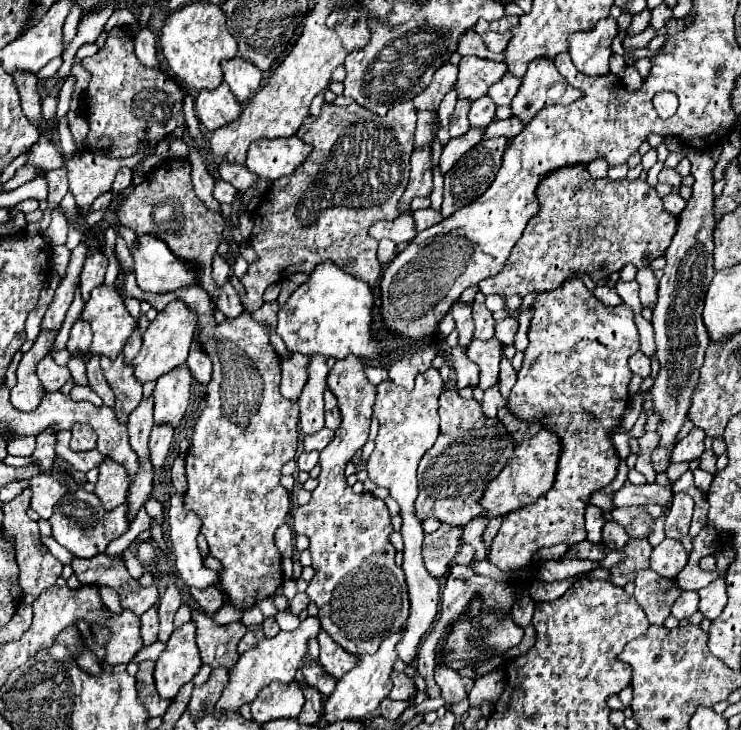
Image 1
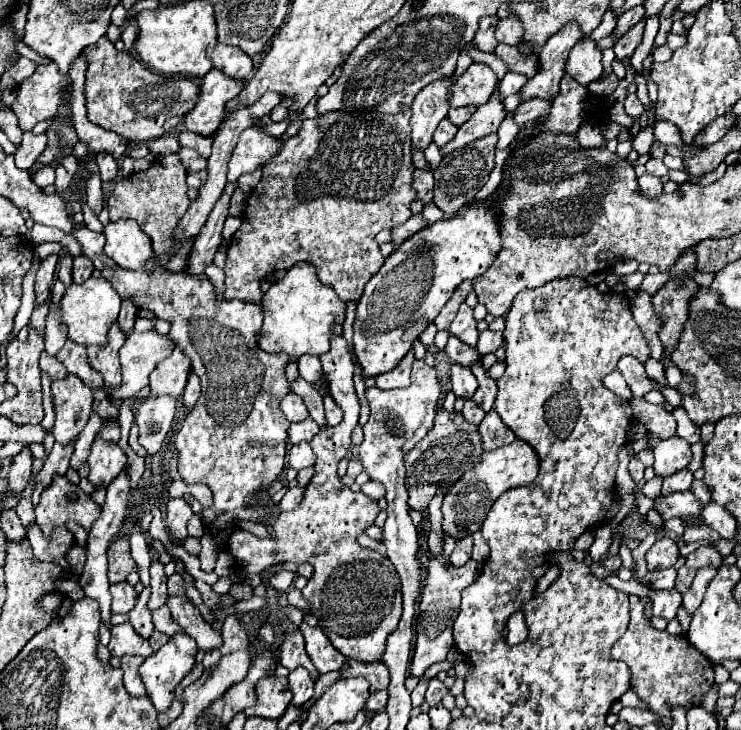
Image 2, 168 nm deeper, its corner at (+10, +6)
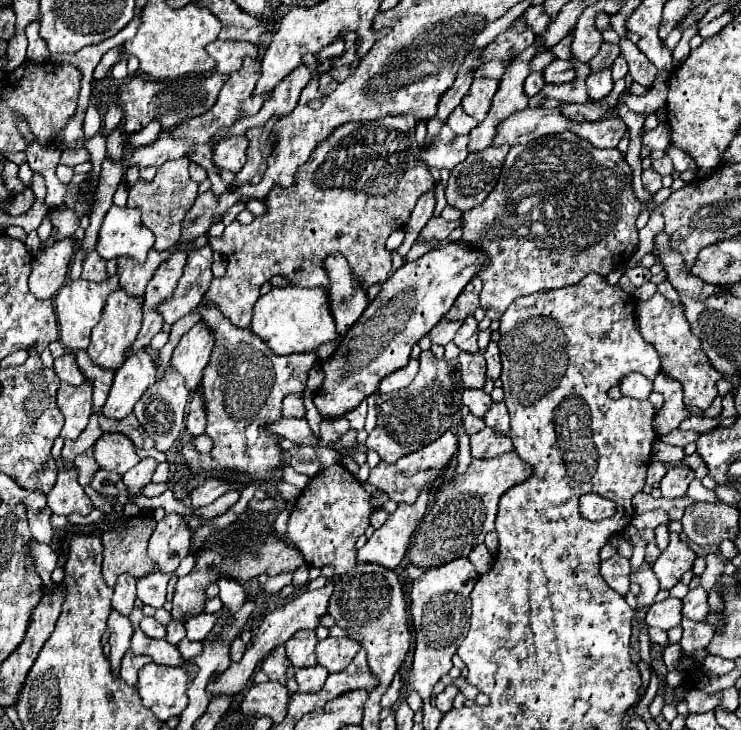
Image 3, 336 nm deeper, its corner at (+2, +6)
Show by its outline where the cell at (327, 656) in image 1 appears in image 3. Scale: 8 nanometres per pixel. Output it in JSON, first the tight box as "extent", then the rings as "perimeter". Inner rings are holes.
{"extent":[316,637,358,673],"perimeter":[[[326,637],[316,645],[318,665],[326,667],[328,673],[338,673],[352,663],[358,649],[358,643],[348,637]]]}

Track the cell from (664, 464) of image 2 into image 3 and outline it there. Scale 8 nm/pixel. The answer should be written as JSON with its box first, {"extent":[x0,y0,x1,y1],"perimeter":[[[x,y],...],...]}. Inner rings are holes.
{"extent":[660,463,694,499],"perimeter":[[[684,463],[672,465],[668,469],[668,473],[662,477],[660,481],[660,489],[662,489],[662,497],[674,499],[674,497],[682,497],[688,489],[688,483],[694,479],[694,471],[690,467],[686,467]]]}

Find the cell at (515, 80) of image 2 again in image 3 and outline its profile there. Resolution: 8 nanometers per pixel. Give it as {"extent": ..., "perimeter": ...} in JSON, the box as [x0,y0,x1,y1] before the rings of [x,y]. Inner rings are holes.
{"extent":[524,73,544,97],"perimeter":[[[530,73],[530,75],[526,77],[526,81],[524,81],[524,93],[526,93],[528,97],[532,97],[532,95],[536,95],[536,93],[542,89],[542,85],[544,85],[542,75],[540,75],[540,73]]]}

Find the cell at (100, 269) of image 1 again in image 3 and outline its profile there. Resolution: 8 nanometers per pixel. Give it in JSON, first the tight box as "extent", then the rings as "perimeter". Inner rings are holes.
{"extent":[82,251,106,281],"perimeter":[[[92,251],[82,265],[82,279],[86,281],[106,281],[106,261],[100,259],[100,255],[96,251]]]}

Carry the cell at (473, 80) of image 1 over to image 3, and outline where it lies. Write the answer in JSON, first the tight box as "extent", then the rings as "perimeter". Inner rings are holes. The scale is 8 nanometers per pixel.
{"extent":[462,77,498,121],"perimeter":[[[480,77],[472,83],[468,95],[462,99],[462,107],[468,115],[472,115],[474,119],[482,121],[486,119],[490,105],[492,105],[492,97],[498,91],[498,81],[496,79],[488,79],[488,77]]]}

